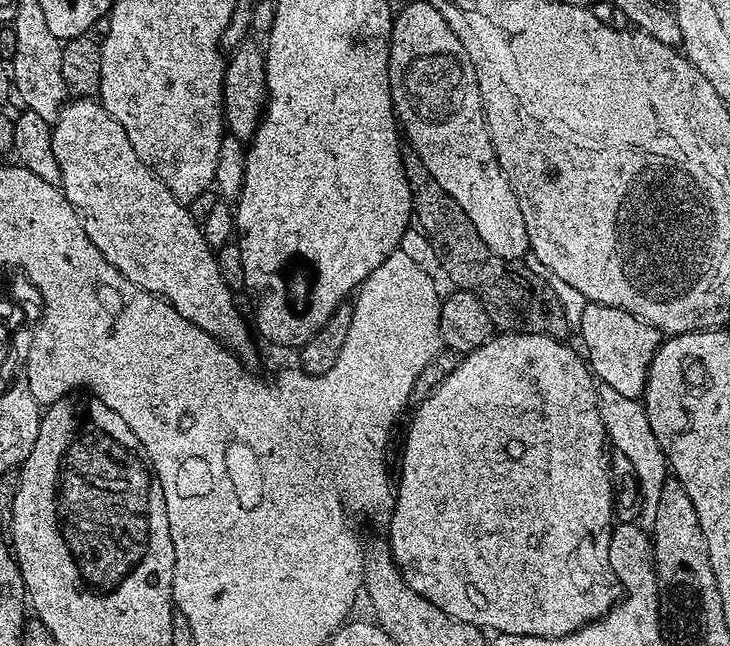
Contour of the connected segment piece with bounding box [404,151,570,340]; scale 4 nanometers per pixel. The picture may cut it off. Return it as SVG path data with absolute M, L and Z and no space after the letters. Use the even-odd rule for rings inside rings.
M409 151L405 155L404 177L410 186L415 223L434 246L443 275L448 275L459 291L474 294L474 298L486 306L486 314L490 314L493 325L501 333L546 334L556 340L564 340L566 334L569 335L562 296L547 284L544 276L534 274L523 263L498 258L498 254L478 238L478 230L474 230L474 222L466 218L466 210L434 182L417 152Z

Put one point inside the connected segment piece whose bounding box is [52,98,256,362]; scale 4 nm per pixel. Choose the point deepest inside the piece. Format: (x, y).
(141, 227)

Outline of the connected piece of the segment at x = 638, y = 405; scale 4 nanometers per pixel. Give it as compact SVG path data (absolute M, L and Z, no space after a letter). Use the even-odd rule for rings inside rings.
M600 384L596 393L598 408L602 414L604 431L611 447L617 452L626 454L634 466L634 474L640 479L640 518L641 528L651 529L654 518L658 514L658 498L662 494L662 486L670 479L668 460L664 457L662 446L658 446L658 438L650 430L650 422L646 418L646 410L640 400L625 398L618 390Z

